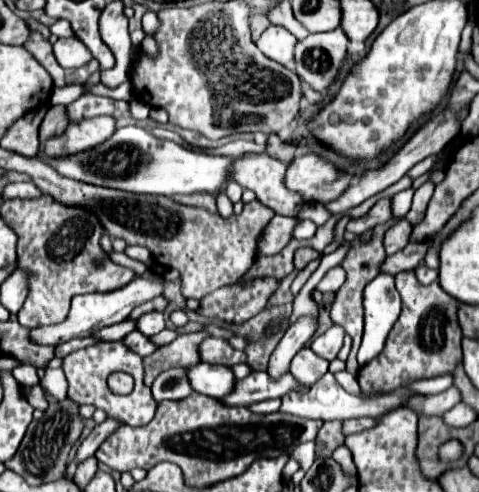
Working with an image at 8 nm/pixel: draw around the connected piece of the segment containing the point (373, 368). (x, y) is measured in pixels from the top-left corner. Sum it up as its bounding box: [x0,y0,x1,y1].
[358,270,462,396]

